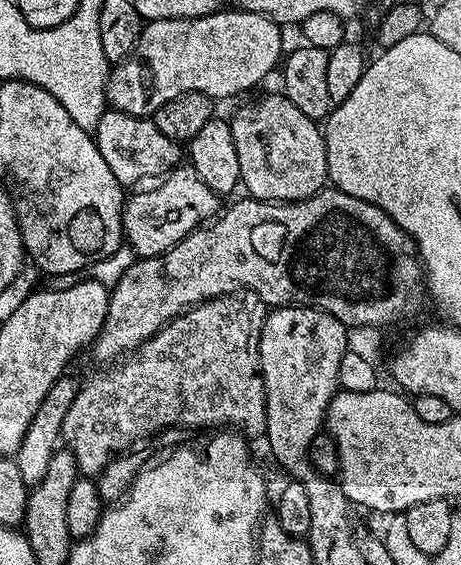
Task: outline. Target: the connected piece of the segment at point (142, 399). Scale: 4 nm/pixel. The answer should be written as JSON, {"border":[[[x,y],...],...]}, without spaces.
{"border":[[[235,292],[224,294],[220,298],[210,298],[206,302],[200,302],[196,306],[185,310],[183,314],[177,314],[167,325],[160,327],[155,334],[142,343],[137,350],[129,356],[123,357],[117,364],[111,365],[103,374],[98,374],[90,383],[83,385],[79,389],[78,395],[72,401],[71,408],[64,418],[61,441],[65,449],[72,452],[72,456],[78,465],[79,475],[97,476],[119,454],[129,451],[133,442],[141,440],[145,434],[158,434],[161,430],[166,430],[169,426],[214,426],[210,428],[237,428],[247,439],[261,439],[266,432],[266,389],[262,379],[262,369],[260,368],[260,356],[258,355],[258,345],[262,335],[262,325],[266,319],[268,307],[260,300],[258,294],[249,292]]]}

